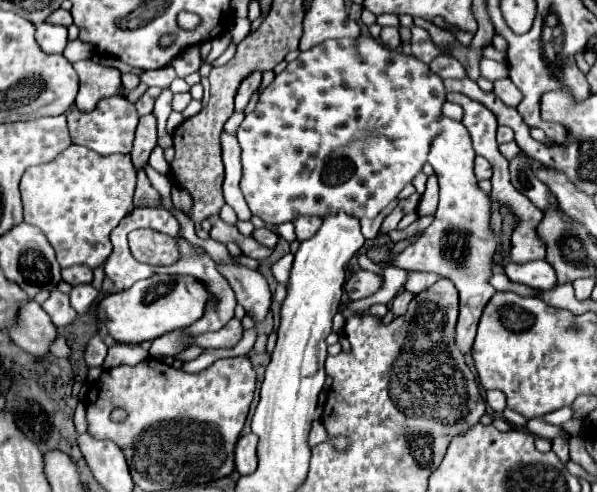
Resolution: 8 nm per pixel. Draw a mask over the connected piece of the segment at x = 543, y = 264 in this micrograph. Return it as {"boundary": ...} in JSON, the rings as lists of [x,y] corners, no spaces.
{"boundary":[[[534,260],[528,264],[506,264],[506,276],[512,282],[526,284],[538,290],[552,290],[556,286],[556,272],[546,260]]]}

